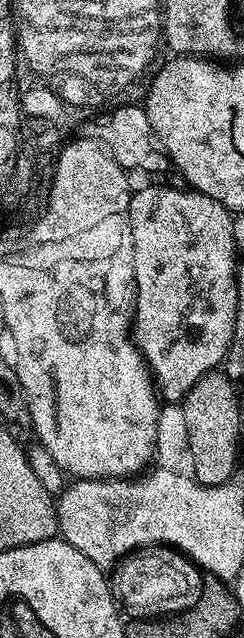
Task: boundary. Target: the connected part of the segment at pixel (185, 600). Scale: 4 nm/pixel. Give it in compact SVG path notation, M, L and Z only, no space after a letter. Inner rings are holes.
M156 544L154 546L141 546L137 550L126 554L120 558L117 565L110 571L109 585L111 596L124 611L131 613L132 619L145 618L148 620L158 620L164 616L172 614L182 614L184 610L193 608L203 591L204 575L200 567L196 566L190 558L181 550L166 544Z

